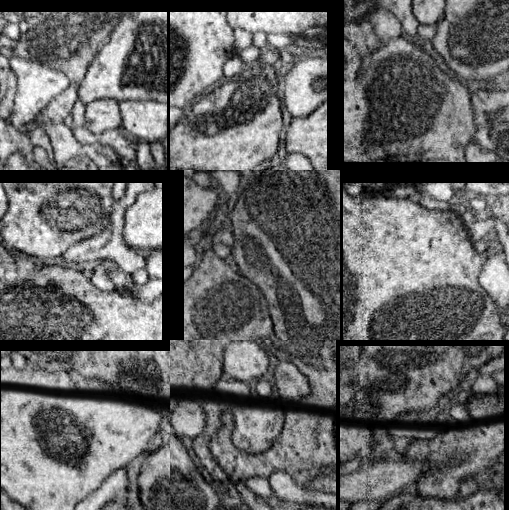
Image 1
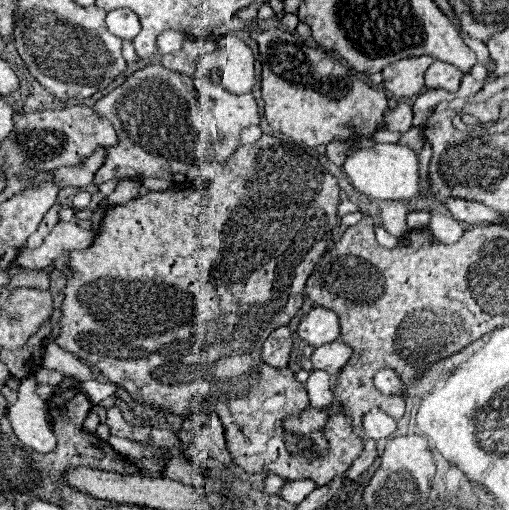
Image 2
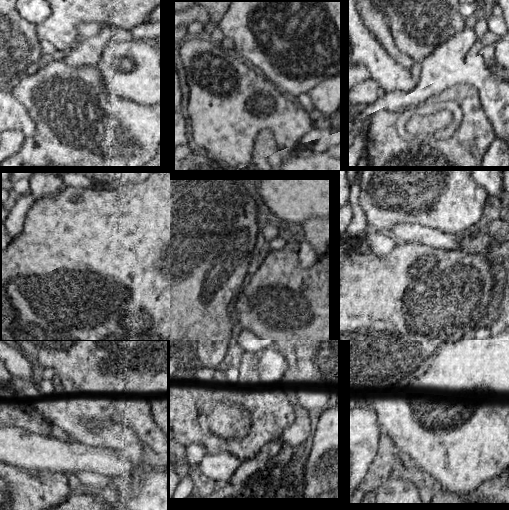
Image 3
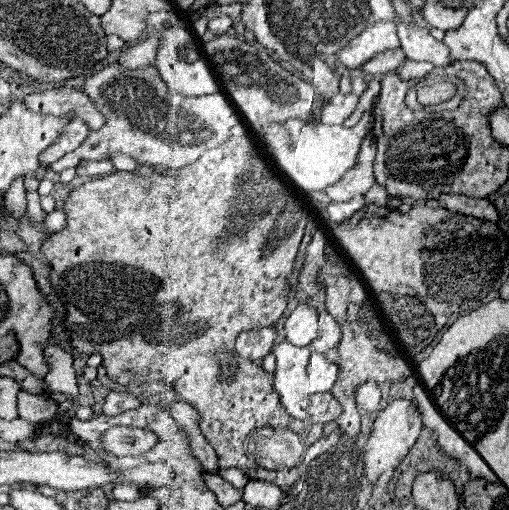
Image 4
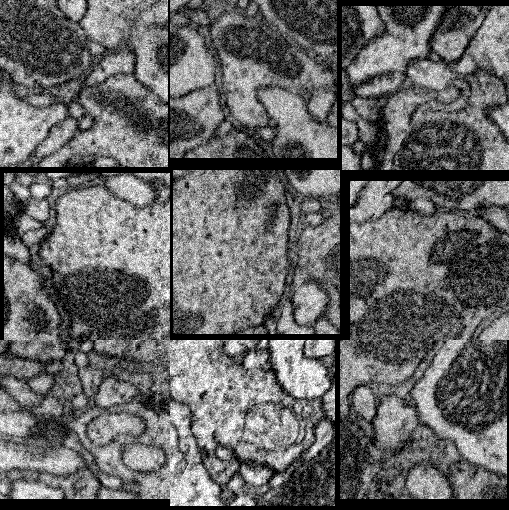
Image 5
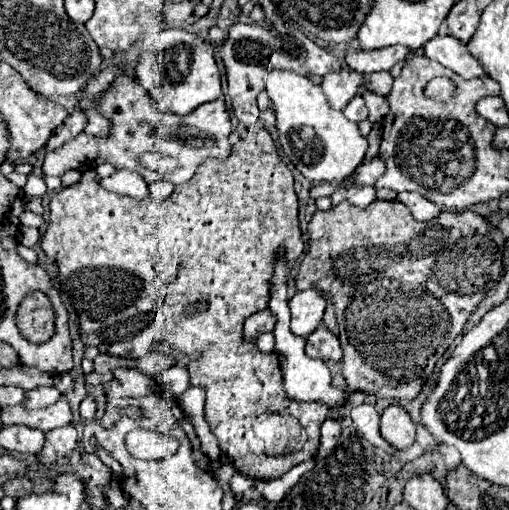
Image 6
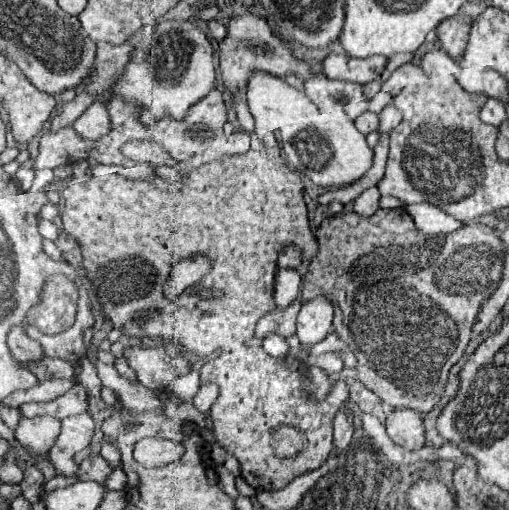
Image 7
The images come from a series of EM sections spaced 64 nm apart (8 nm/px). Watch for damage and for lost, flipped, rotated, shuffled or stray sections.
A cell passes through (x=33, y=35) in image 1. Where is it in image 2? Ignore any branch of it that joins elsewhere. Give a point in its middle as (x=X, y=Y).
(x=485, y=5)

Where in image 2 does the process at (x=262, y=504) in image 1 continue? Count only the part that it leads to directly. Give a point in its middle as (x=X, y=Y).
(x=319, y=496)

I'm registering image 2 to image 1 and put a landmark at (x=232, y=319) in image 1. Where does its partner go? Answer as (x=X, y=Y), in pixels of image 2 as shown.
(x=342, y=286)

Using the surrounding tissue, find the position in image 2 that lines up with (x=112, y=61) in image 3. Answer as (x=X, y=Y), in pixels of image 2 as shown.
(x=202, y=73)

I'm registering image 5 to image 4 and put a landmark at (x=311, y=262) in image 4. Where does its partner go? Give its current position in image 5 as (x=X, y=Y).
(x=297, y=263)

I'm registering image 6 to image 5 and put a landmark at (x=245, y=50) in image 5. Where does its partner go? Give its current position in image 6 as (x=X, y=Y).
(x=249, y=61)

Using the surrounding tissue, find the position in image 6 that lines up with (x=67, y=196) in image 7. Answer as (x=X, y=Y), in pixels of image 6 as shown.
(x=51, y=207)

